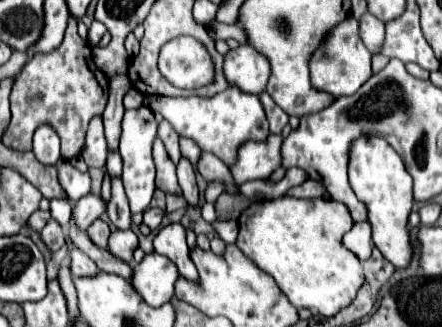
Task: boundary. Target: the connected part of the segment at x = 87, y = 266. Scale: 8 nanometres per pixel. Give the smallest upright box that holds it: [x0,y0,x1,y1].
[69,247,99,277]

